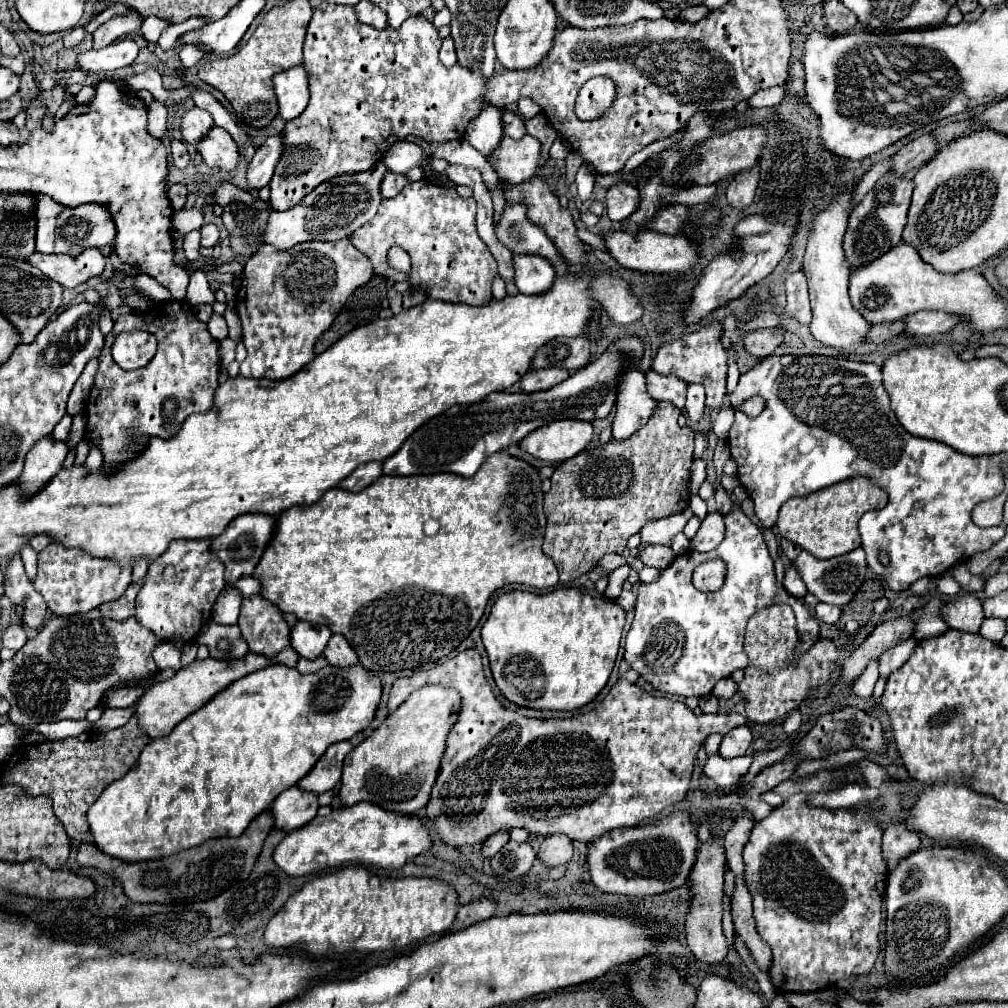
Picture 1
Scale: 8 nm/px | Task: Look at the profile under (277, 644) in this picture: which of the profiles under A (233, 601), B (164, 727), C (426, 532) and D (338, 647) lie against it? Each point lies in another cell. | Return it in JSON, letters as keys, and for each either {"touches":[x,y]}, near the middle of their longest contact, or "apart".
{"A":{"touches":[239,610]},"B":{"touches":[260,654]},"C":{"touches":[272,603]},"D":"apart"}

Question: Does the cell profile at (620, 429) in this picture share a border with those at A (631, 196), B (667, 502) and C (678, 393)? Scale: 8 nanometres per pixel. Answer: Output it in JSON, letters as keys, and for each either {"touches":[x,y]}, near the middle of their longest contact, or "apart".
{"A":"apart","B":{"touches":[639,428]},"C":{"touches":[648,391]}}

